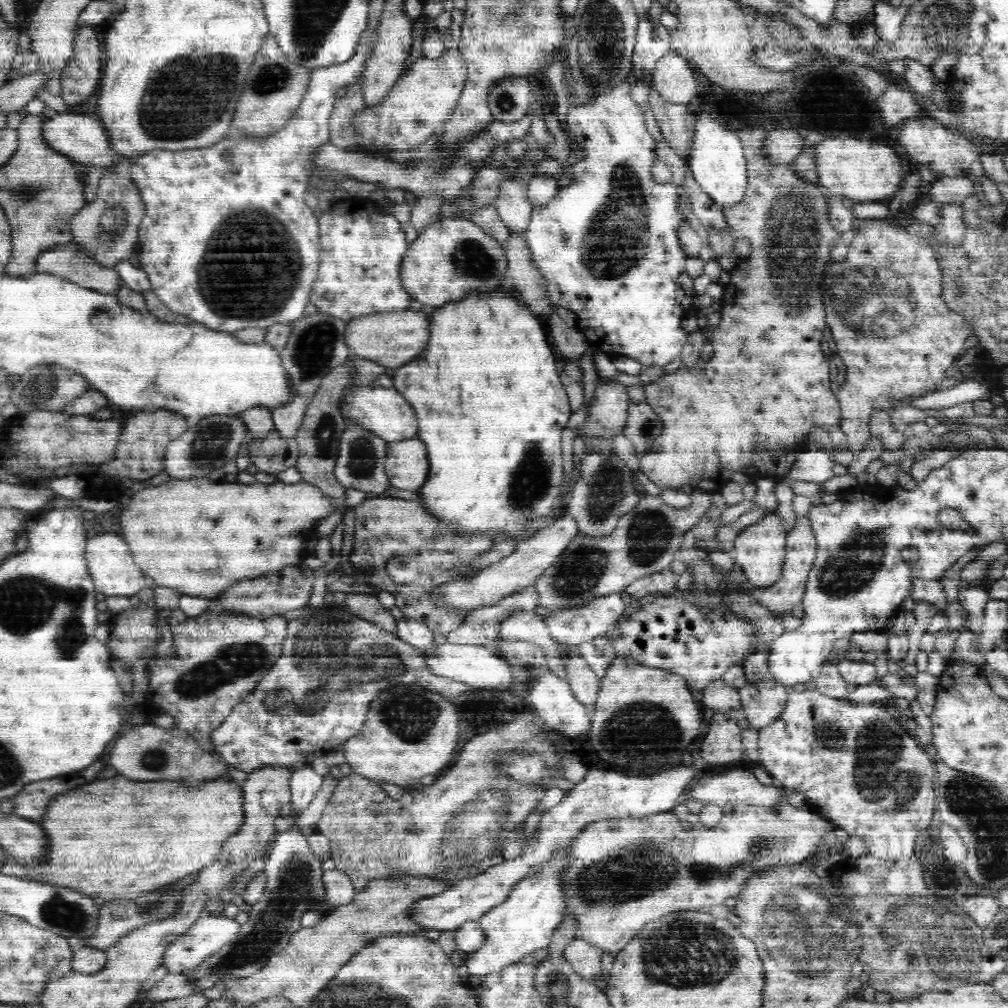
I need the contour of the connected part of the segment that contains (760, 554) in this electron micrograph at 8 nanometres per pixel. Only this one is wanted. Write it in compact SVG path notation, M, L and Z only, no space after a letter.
M766 514L756 524L744 528L735 538L734 547L730 552L753 588L772 586L778 582L785 560L786 542L784 542L784 538L787 537L786 534L788 534L788 530L786 530L786 526L782 526L781 517Z

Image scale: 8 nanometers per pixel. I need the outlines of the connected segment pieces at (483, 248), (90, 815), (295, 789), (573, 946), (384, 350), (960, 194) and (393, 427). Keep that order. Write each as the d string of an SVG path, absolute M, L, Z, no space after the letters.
M440 218L409 244L407 253L402 258L399 274L402 286L410 293L413 300L422 303L424 307L442 307L454 300L462 300L468 292L494 292L501 289L508 268L508 259L498 240L489 236L480 226L474 224L470 218Z
M114 776L58 796L40 822L48 830L46 836L50 836L50 860L45 860L46 864L27 866L27 877L74 888L105 901L132 900L204 870L219 859L225 840L241 830L244 818L242 788L232 777L220 776L205 782L208 784L200 788L186 788L172 782L134 782L124 776Z
M311 765L293 772L290 781L292 803L291 808L285 813L296 819L300 811L308 808L308 804L314 800L316 793L322 787L322 782L324 782L323 776L316 774Z
M575 938L564 950L564 958L582 978L592 980L601 973L602 951L582 939Z
M423 309L419 312L412 310L389 311L359 317L346 324L344 341L355 355L378 363L386 368L398 368L422 354L426 349L430 336L430 320Z
M938 176L932 182L931 201L962 206L969 196L976 195L974 182L965 177Z
M378 384L372 387L354 387L348 395L339 399L339 413L343 419L356 421L362 428L373 432L388 443L417 436L416 413L410 403L394 388L385 388Z

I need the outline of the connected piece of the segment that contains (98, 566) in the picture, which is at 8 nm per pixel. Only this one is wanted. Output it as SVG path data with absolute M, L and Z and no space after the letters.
M98 534L94 538L88 538L85 546L85 560L87 570L92 577L95 588L107 596L127 596L135 595L140 588L148 588L150 580L136 568L133 556L128 552L129 546L121 535Z

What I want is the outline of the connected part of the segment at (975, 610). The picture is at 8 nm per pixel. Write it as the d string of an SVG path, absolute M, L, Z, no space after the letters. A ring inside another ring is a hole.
M992 567L988 568L984 576L978 581L981 582L972 584L964 584L958 593L958 602L960 606L963 606L964 610L968 612L967 618L964 620L963 624L966 628L970 629L971 632L980 634L982 632L983 626L983 616L985 613L986 603L990 600L988 595L988 590L990 590L992 577L991 577ZM988 575L990 577L990 582L984 583L982 579Z

